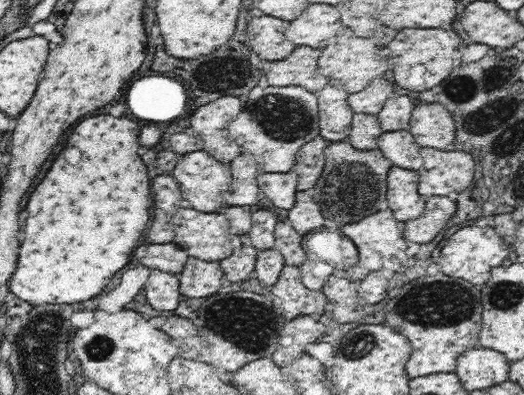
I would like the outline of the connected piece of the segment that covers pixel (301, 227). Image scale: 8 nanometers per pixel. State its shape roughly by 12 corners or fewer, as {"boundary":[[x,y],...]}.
{"boundary":[[298,190],[288,220],[301,235],[322,228],[320,205]]}

